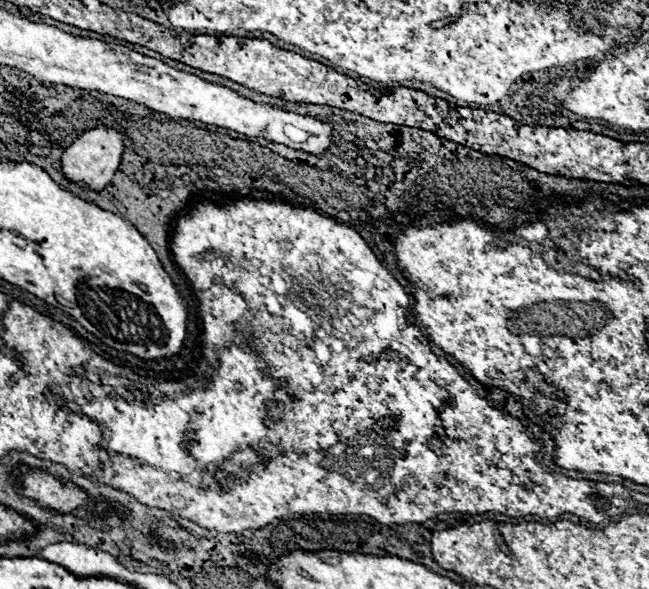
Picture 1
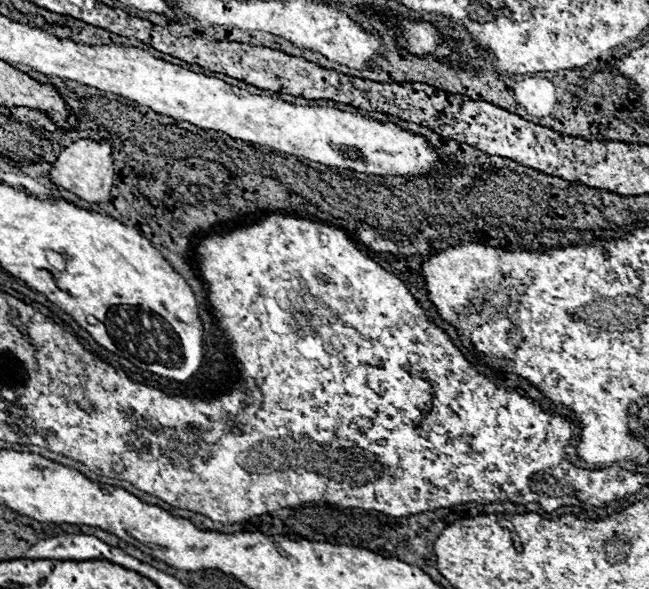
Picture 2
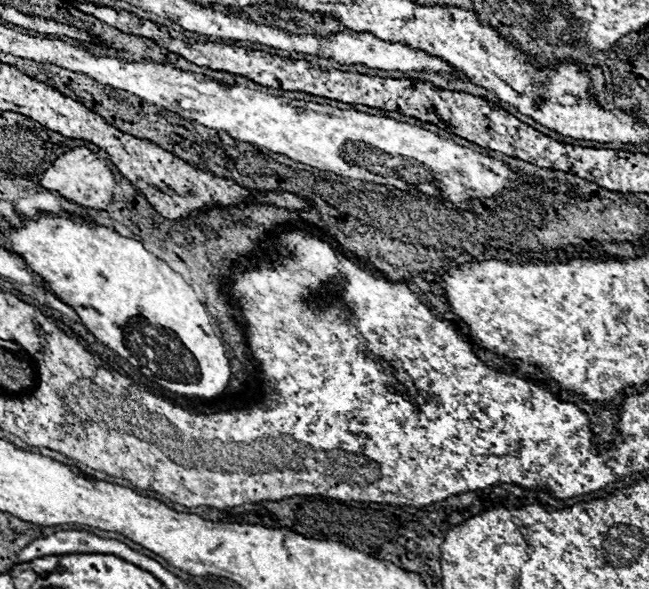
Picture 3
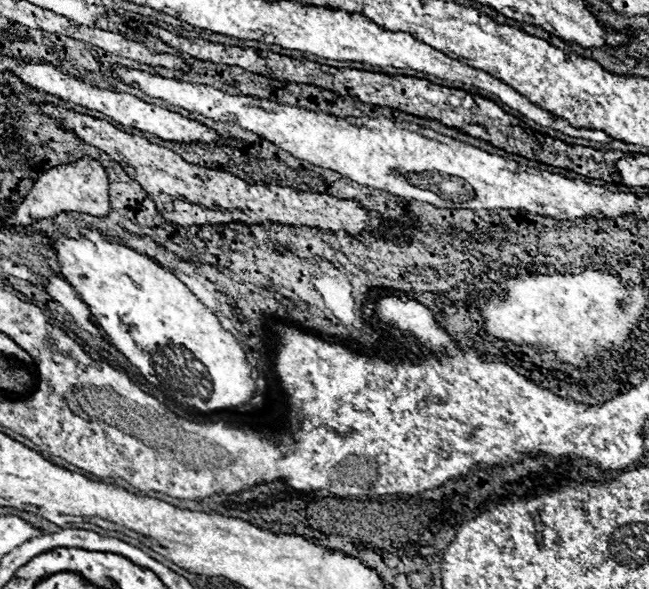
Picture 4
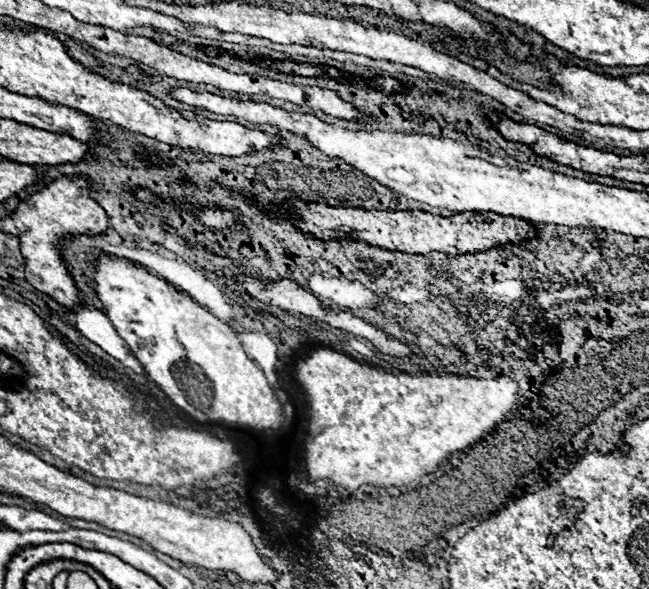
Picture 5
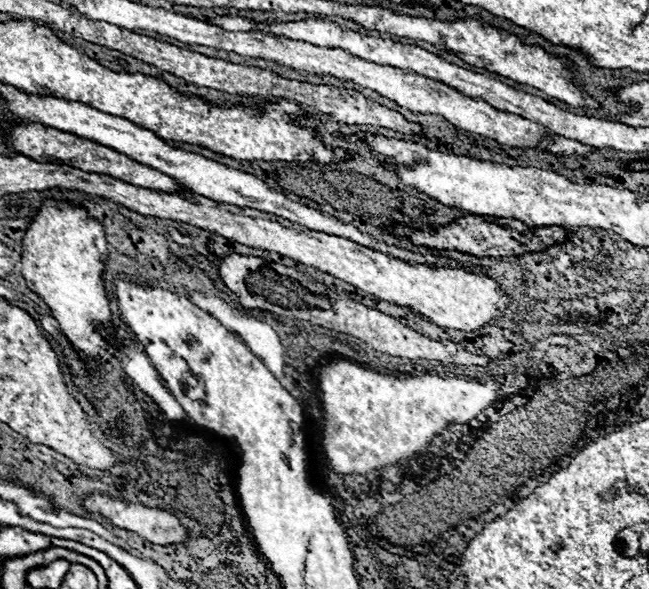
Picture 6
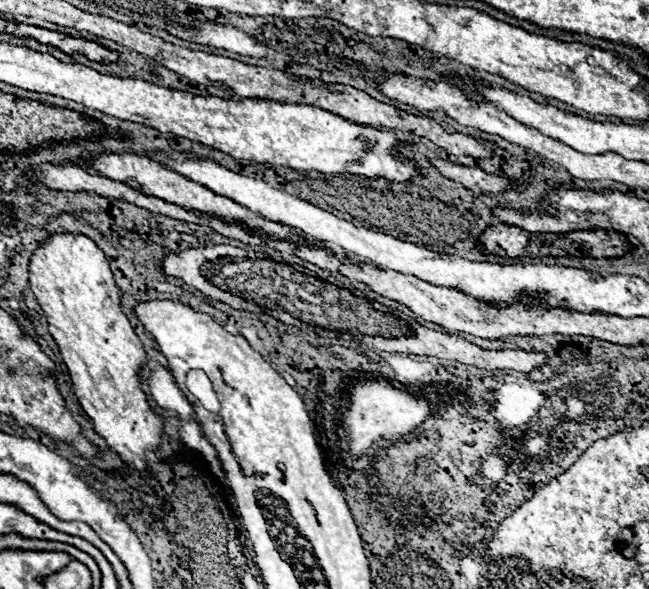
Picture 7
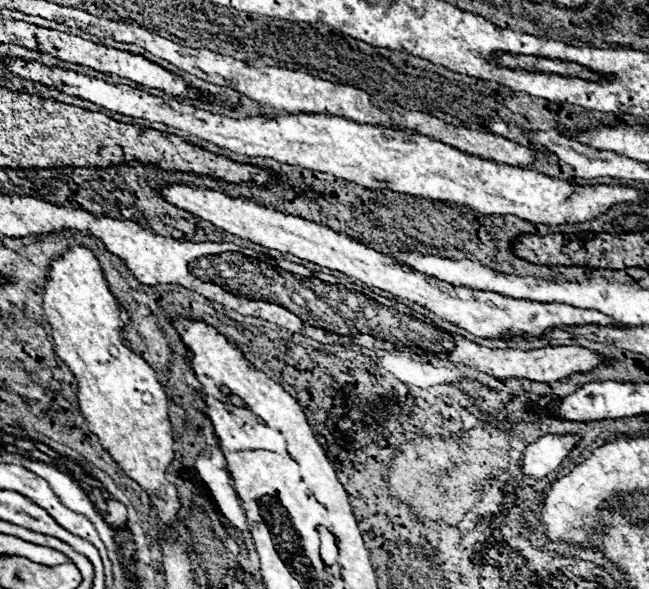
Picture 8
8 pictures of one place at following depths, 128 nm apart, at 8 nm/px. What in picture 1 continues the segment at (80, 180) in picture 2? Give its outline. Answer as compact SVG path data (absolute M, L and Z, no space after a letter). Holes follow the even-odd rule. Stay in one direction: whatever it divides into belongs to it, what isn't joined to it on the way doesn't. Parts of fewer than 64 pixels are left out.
M96 126L94 130L84 132L68 150L62 154L62 172L68 180L84 182L88 188L104 188L114 178L114 172L120 168L120 158L124 150L124 134L112 126Z

